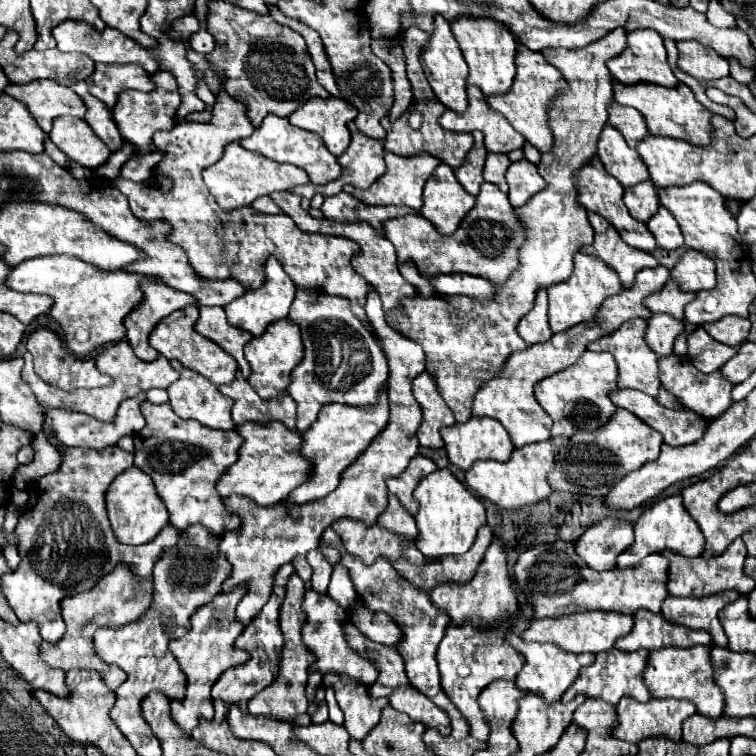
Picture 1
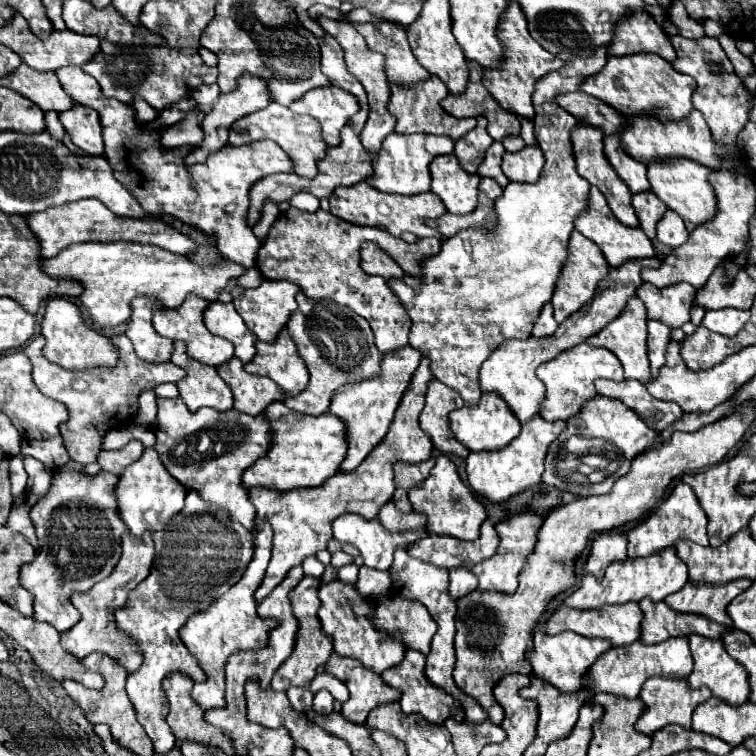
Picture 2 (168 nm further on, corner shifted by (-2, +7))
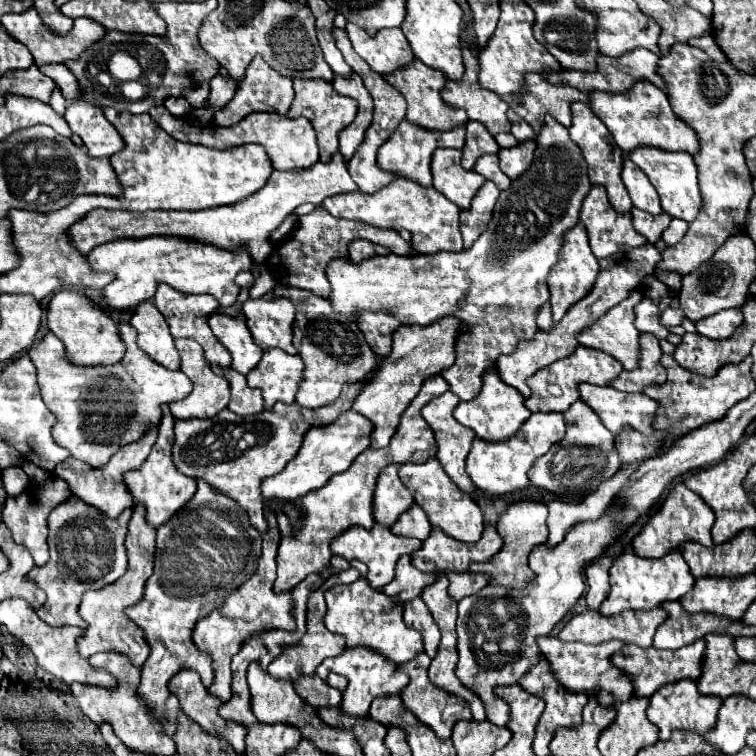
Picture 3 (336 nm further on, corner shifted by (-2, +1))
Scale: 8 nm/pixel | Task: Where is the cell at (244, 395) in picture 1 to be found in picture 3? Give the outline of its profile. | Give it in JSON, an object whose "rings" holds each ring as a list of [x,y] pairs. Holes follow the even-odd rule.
{"rings":[[[212,365],[212,371],[220,377],[224,377],[230,383],[232,389],[232,399],[228,409],[238,413],[238,415],[258,415],[264,411],[264,401],[260,389],[252,389],[246,385],[246,377],[238,373],[236,369],[220,369],[218,365]]]}

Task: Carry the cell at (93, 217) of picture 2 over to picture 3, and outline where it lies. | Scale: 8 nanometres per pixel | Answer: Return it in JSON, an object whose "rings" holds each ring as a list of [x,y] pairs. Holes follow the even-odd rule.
{"rings":[[[334,153],[328,163],[316,163],[312,169],[304,173],[284,173],[272,171],[268,183],[256,191],[252,197],[238,201],[236,205],[222,205],[220,209],[206,209],[204,213],[184,213],[184,211],[144,211],[144,213],[130,213],[130,211],[108,211],[108,209],[94,209],[74,225],[68,227],[68,239],[78,249],[78,253],[86,255],[96,245],[116,241],[116,239],[144,239],[152,235],[170,235],[180,239],[192,239],[198,243],[214,245],[228,251],[246,249],[256,263],[264,263],[268,253],[272,251],[270,233],[288,217],[298,205],[314,203],[320,205],[326,197],[338,193],[358,191],[358,185],[350,177],[348,165],[340,153]]]}

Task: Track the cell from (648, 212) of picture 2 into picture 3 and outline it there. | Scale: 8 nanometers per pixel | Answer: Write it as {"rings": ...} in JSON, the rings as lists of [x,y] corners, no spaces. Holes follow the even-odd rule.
{"rings":[[[636,207],[632,209],[632,223],[634,223],[636,231],[642,233],[648,239],[648,243],[652,243],[652,245],[660,239],[662,231],[670,225],[670,221],[672,221],[672,217],[668,217],[666,213],[660,213],[658,217],[654,217],[654,215],[644,213]]]}

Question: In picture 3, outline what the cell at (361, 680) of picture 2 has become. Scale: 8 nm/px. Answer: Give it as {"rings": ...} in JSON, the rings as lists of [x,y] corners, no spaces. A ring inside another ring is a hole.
{"rings":[[[346,649],[342,655],[338,657],[330,657],[324,659],[318,669],[316,675],[322,681],[328,681],[328,671],[336,671],[340,675],[346,675],[348,679],[348,687],[344,691],[344,701],[342,701],[342,713],[356,717],[356,719],[366,719],[368,717],[368,709],[370,703],[380,697],[380,695],[400,695],[402,689],[408,685],[408,677],[404,677],[398,671],[398,665],[392,665],[390,661],[384,661],[382,657],[376,657],[376,653],[368,653],[368,649]]]}

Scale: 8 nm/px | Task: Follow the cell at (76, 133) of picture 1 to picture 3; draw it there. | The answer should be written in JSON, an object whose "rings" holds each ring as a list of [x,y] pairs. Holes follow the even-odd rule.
{"rings":[[[86,101],[68,103],[64,119],[72,133],[84,141],[90,157],[110,157],[124,147],[124,141],[112,123],[106,121],[104,113]]]}

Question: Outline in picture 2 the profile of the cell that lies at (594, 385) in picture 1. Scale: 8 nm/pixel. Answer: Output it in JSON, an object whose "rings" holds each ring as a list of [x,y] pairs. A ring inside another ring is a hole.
{"rings":[[[580,343],[568,351],[564,351],[560,357],[540,365],[536,369],[536,377],[544,383],[546,395],[540,405],[540,417],[546,421],[568,421],[572,415],[580,411],[580,407],[596,395],[594,381],[598,377],[612,377],[614,381],[624,379],[624,371],[620,367],[620,361],[608,351],[600,347],[592,347],[588,343]]]}

